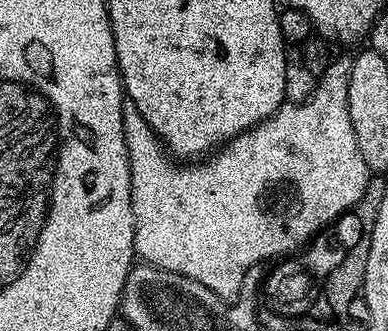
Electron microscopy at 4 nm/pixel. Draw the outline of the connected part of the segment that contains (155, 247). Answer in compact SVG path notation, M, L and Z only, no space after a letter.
M336 56L326 74L316 80L310 100L300 105L283 104L269 119L239 133L214 155L194 163L172 160L139 112L134 107L124 108L123 134L131 168L138 260L185 275L230 303L238 296L253 263L266 261L267 254L298 245L316 226L329 224L352 209L361 195L365 195L369 170L365 159L361 159L357 135L353 135L353 123L349 119L350 70L351 57Z

